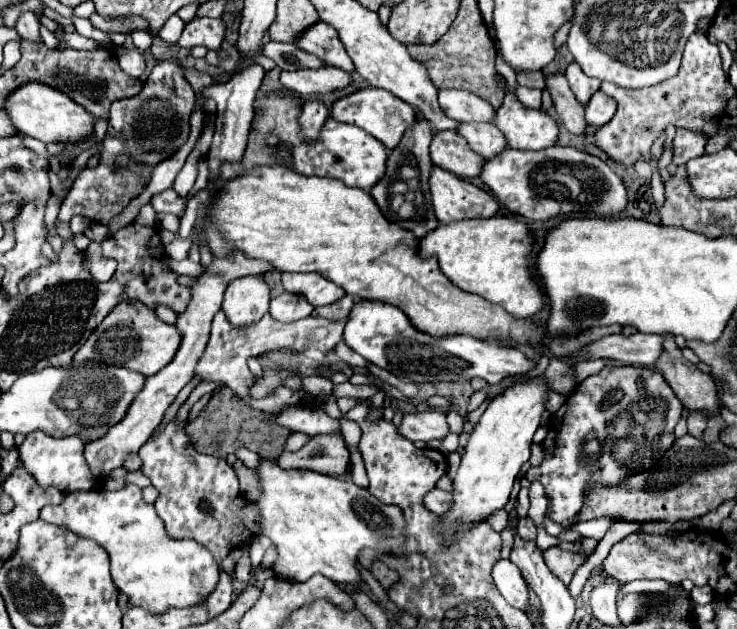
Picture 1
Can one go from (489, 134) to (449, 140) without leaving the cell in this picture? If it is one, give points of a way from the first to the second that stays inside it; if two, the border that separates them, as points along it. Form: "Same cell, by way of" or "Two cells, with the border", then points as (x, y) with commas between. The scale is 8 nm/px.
Two cells, with the border (455, 130), (460, 136), (462, 136), (462, 138), (464, 138), (464, 140), (466, 140), (468, 146), (476, 154), (479, 154), (482, 158), (485, 159)

